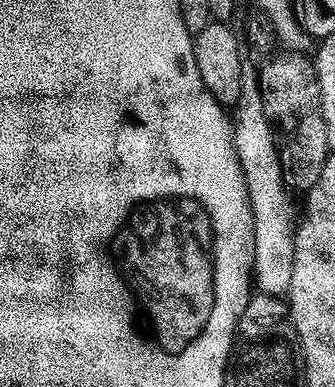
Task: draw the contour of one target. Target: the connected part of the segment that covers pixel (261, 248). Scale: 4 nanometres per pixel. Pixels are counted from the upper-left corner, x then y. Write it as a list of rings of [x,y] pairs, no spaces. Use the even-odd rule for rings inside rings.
[[[241,103],[236,106],[233,142],[241,170],[245,176],[245,186],[249,205],[253,209],[255,227],[255,259],[253,260],[253,280],[258,294],[281,299],[291,287],[291,271],[295,268],[295,216],[289,210],[290,190],[281,174],[281,155],[270,118],[260,104],[253,106]]]

